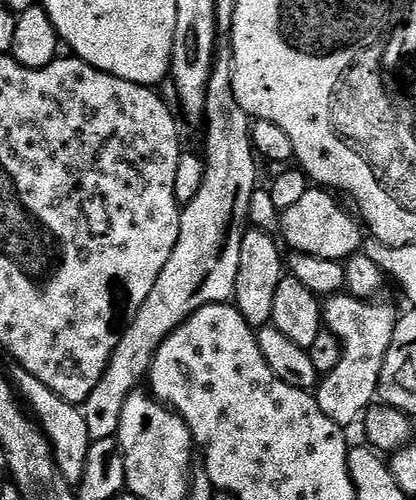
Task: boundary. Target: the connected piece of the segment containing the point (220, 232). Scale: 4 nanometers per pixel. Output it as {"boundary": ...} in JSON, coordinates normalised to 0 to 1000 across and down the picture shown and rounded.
{"boundary":[[[524,92],[498,178],[490,244],[502,246],[502,272],[488,300],[495,332],[488,370],[478,370],[478,386],[442,408],[433,478],[411,522],[382,550],[353,602],[317,632],[313,654],[288,664],[250,756],[202,802],[216,880],[267,878],[288,864],[296,810],[337,776],[329,772],[351,764],[377,700],[413,662],[440,652],[478,618],[519,606],[548,608],[567,592],[575,498],[594,460],[589,444],[599,438],[608,380],[618,374],[623,318],[608,298],[603,232],[565,202],[558,92]]]}

